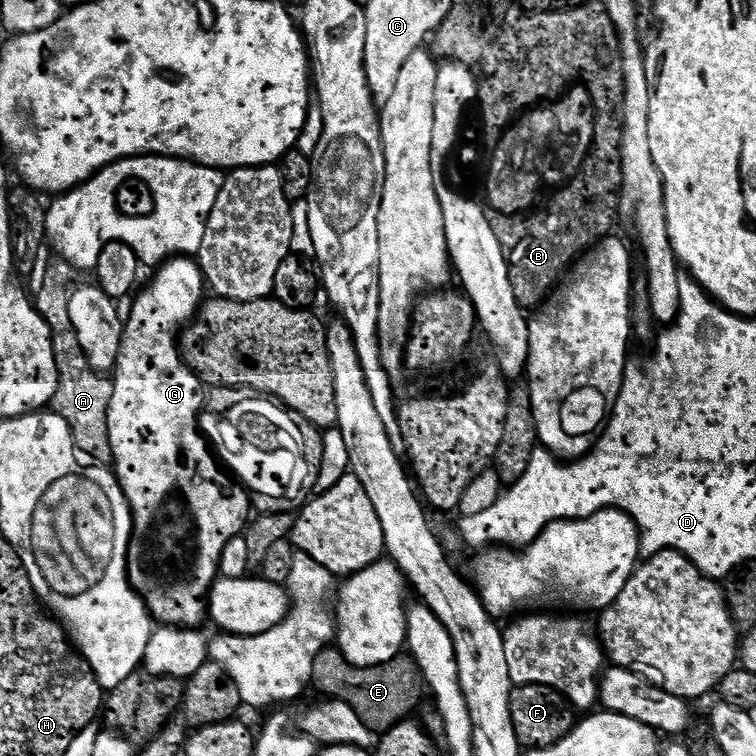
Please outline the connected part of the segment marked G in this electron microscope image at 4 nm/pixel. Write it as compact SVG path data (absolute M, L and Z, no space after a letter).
M173 258L159 265L155 272L156 281L131 301L132 313L129 316L127 313L124 320L124 337L114 369L108 411L112 464L132 511L128 581L148 607L153 621L173 628L199 629L200 623L206 620L208 593L220 576L222 550L226 550L230 538L247 529L253 515L253 497L239 479L231 480L216 465L207 442L196 429L196 419L204 404L204 396L200 393L202 381L181 356L176 335L196 319L196 313L205 303L203 271L195 259Z

